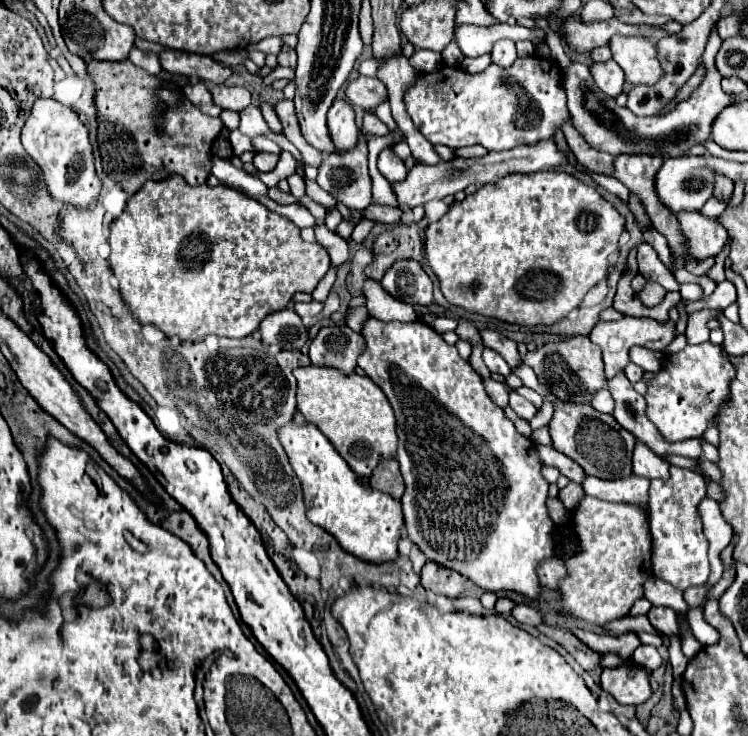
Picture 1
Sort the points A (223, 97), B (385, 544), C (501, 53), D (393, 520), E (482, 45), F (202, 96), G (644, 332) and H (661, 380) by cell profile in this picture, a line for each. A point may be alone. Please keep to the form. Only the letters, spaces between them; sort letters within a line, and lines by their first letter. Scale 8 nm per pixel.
A
B D
C
E
F
G
H

